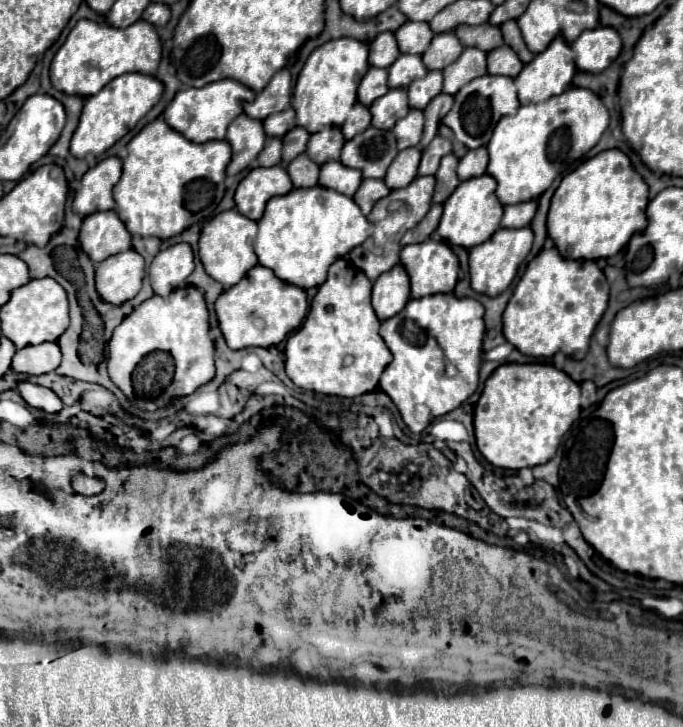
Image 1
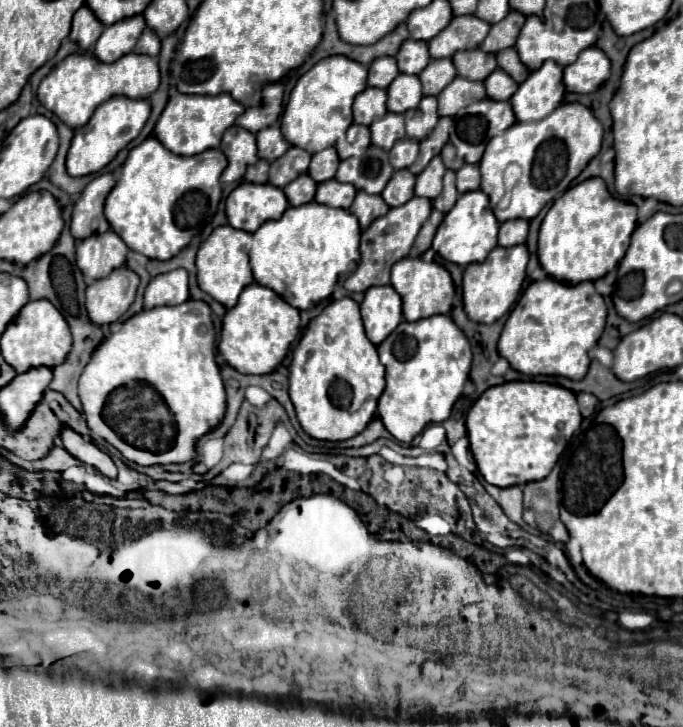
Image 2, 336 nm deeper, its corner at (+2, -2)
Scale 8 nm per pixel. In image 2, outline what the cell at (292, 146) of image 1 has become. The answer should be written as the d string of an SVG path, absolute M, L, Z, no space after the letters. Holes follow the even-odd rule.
M290 146L284 156L280 156L270 164L268 182L278 188L284 188L286 184L290 184L290 180L296 180L302 172L306 172L308 166L310 166L310 154L302 148Z

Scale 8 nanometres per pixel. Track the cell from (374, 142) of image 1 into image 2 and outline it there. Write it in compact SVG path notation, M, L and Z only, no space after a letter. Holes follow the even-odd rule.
M370 146L360 158L348 158L340 162L336 180L354 184L354 188L380 194L392 176L392 166L388 162L388 152L376 146Z

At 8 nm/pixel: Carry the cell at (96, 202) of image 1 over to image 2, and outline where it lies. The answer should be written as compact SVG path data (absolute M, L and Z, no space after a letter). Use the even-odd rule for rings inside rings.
M102 174L84 188L78 202L74 204L72 224L70 224L70 232L76 240L92 236L94 232L110 230L110 224L104 218L104 200L114 188L114 184L116 182L112 174Z

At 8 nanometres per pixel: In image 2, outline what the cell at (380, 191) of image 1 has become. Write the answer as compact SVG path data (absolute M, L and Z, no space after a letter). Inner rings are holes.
M358 192L358 196L354 198L354 204L350 206L350 212L358 218L360 228L366 230L376 218L380 218L388 212L388 206L382 200L382 196L372 196L372 194L366 194L366 192Z

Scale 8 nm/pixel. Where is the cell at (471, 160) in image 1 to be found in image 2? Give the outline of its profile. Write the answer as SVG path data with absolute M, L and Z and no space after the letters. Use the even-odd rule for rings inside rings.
M464 164L456 172L456 188L460 194L480 188L480 168L478 164Z

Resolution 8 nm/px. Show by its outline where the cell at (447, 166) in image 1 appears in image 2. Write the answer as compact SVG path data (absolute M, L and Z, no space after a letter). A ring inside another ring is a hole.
M446 170L446 174L444 174L444 190L442 190L442 194L432 202L434 208L440 210L442 214L450 212L450 208L452 208L452 206L456 204L456 200L458 200L458 190L456 190L454 178L456 178L456 174L454 174L452 170Z

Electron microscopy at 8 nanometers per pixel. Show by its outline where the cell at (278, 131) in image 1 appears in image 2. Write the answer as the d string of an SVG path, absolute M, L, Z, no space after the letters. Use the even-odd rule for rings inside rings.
M278 126L264 128L262 132L256 134L256 140L258 140L258 158L268 162L274 162L278 156L282 156L290 148L290 144L284 140Z

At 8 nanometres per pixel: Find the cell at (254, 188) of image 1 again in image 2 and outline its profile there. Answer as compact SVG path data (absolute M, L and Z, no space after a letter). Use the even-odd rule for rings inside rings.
M242 182L226 198L226 216L232 228L254 232L266 220L278 220L286 212L288 200L282 188L272 184Z

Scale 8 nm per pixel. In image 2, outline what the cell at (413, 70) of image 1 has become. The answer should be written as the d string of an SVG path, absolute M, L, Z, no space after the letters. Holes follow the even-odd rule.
M398 74L394 82L388 86L388 110L390 112L406 112L410 108L418 108L418 100L422 100L422 84L418 76Z

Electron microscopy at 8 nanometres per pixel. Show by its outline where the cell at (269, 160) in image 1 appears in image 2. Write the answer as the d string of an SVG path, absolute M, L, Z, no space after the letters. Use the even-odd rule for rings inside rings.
M258 160L258 164L252 164L252 166L246 170L244 182L266 184L266 180L268 180L268 168L270 168L270 164L268 164L266 160Z

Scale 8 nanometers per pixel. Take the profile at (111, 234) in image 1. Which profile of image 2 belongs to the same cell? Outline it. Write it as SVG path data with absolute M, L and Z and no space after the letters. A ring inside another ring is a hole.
M108 230L104 234L88 236L76 244L76 265L88 280L100 280L108 276L114 268L124 266L128 246L122 238Z

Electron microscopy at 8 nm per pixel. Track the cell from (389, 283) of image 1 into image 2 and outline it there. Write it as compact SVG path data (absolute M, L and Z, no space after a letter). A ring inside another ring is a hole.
M372 286L360 304L366 336L372 344L380 344L402 320L402 298L392 286Z

